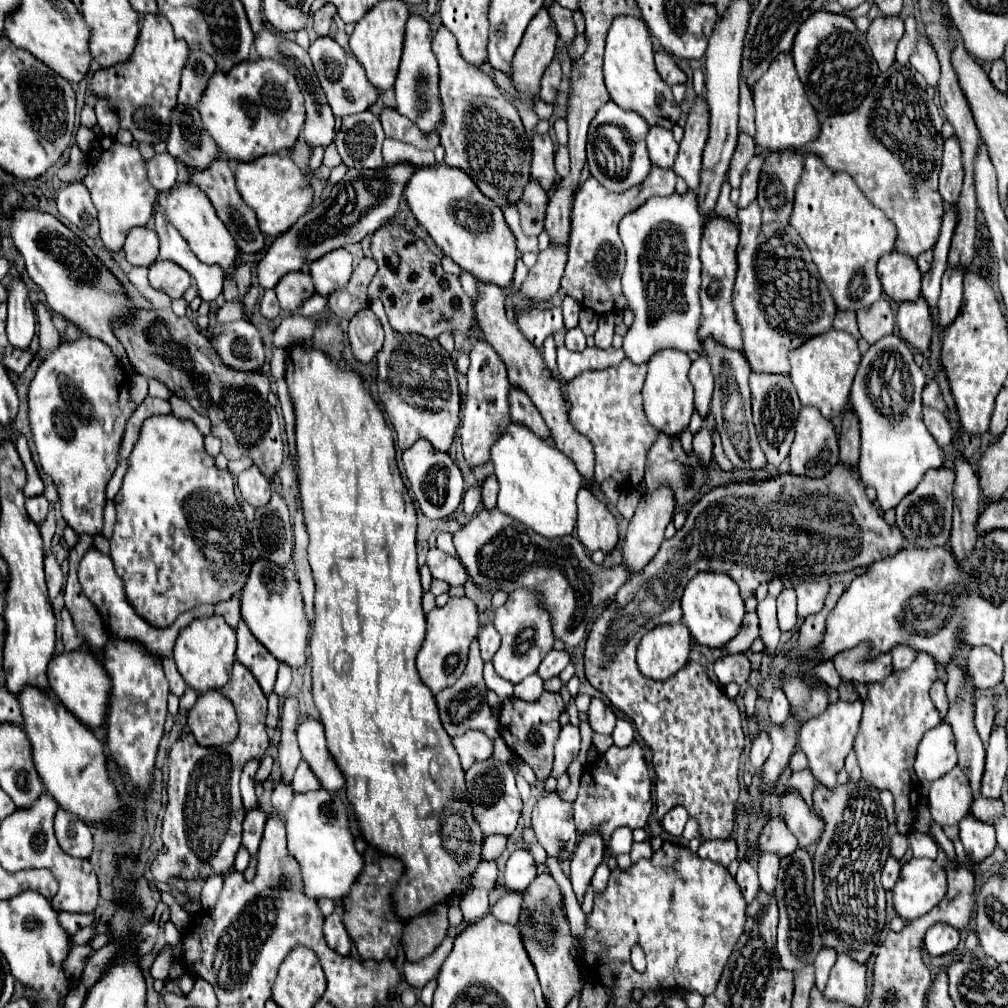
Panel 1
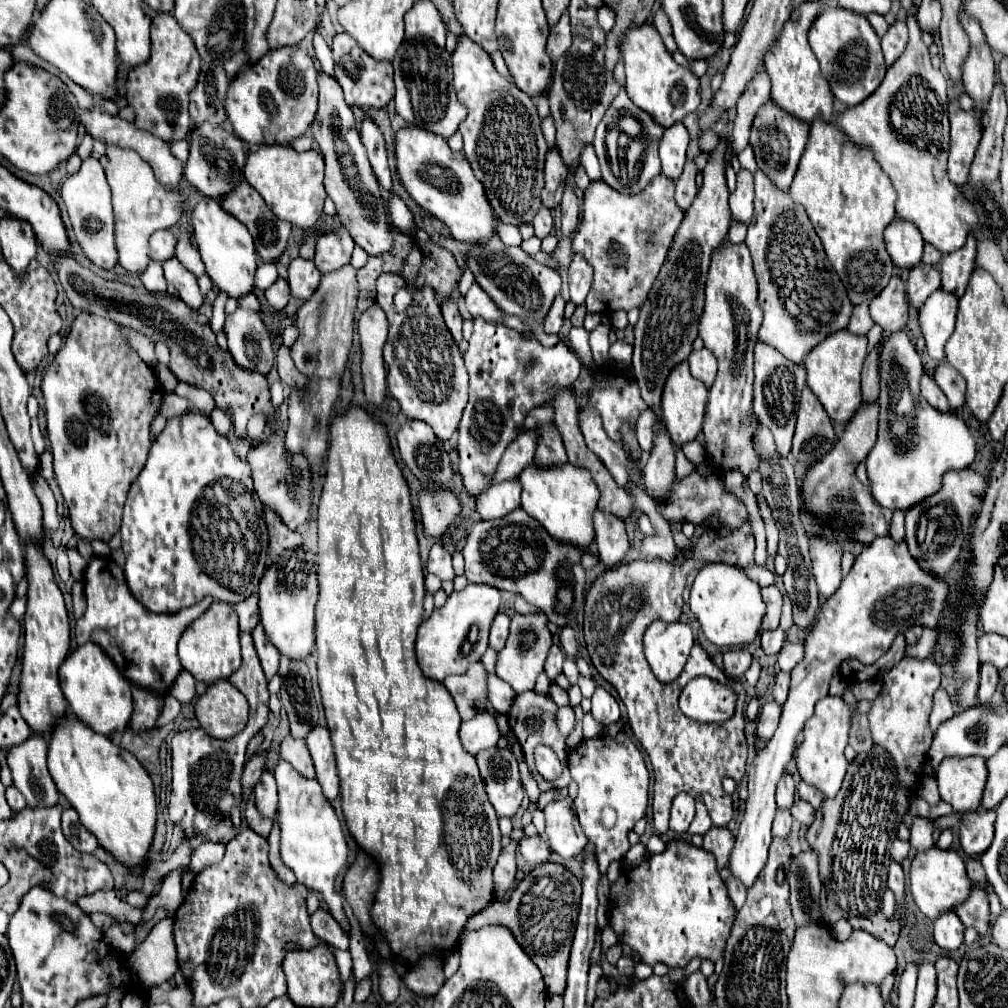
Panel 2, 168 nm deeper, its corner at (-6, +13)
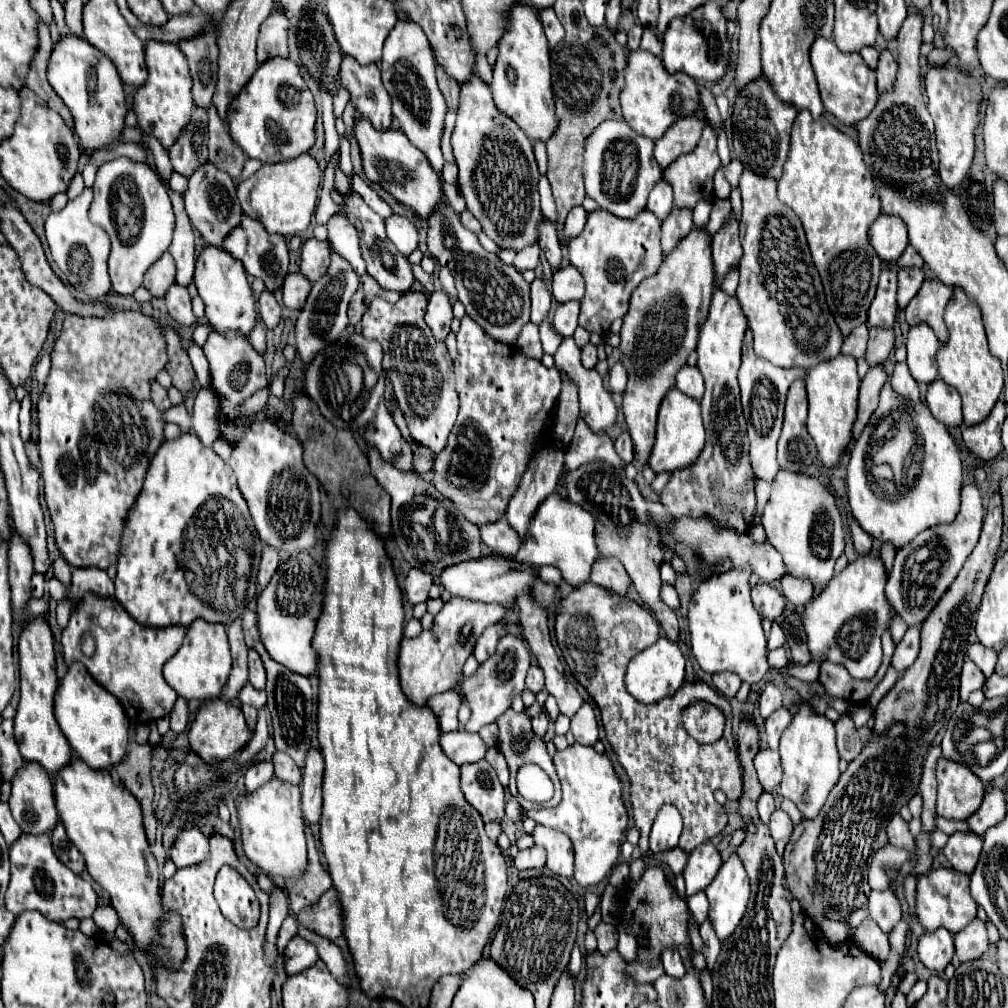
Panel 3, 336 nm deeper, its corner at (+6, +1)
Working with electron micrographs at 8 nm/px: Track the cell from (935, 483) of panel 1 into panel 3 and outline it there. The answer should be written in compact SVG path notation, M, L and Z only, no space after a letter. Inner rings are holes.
M967 483L961 489L961 509L955 521L941 523L939 527L929 527L919 533L907 547L901 547L895 555L895 563L885 587L887 599L893 609L903 617L907 625L919 625L925 615L935 607L939 597L953 583L957 573L961 571L965 559L971 555L977 545L981 525L983 525L983 501L975 483Z

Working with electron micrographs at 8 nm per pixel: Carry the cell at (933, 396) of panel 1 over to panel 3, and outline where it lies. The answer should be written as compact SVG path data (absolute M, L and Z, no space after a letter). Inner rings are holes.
M935 379L935 383L929 385L927 389L927 407L933 413L933 417L943 423L945 427L949 425L961 425L961 397L959 393L943 383L941 379Z

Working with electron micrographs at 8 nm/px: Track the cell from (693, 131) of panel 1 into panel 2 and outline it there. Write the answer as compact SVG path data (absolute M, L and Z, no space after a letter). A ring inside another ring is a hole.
M687 161L687 167L683 169L683 175L679 177L677 187L675 187L675 201L681 207L681 211L687 211L691 207L697 193L699 193L699 189L697 189L697 165L695 165L695 161Z

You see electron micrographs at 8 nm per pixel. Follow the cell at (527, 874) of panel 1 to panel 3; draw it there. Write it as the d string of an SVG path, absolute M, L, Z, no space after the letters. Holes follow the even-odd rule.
M537 845L519 851L519 855L513 859L517 869L541 869L545 865L545 851Z

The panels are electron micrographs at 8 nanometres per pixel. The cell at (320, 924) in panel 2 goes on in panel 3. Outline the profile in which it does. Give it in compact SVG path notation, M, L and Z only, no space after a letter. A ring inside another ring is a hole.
M295 935L283 953L283 963L287 969L287 975L295 975L311 965L315 965L319 959L319 951L315 951L313 943L307 943L303 937Z

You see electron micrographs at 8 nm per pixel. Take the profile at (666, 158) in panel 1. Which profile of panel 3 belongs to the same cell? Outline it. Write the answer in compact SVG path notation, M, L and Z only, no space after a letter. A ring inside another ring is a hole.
M661 177L659 183L655 183L655 187L651 189L651 195L649 195L649 203L647 203L647 209L653 211L661 221L669 215L673 207L673 195L671 195L671 183L667 183L667 179Z

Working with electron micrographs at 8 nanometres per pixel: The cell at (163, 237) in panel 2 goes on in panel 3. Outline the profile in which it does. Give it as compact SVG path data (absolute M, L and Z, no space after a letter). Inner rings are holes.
M163 253L143 277L143 287L149 289L155 297L165 297L167 287L175 281L175 263L169 253Z

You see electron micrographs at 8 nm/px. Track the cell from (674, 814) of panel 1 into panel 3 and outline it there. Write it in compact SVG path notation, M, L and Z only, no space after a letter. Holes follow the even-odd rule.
M661 807L659 815L655 817L651 835L649 835L649 845L651 845L651 853L663 853L671 847L677 845L679 835L681 835L681 815L675 807Z

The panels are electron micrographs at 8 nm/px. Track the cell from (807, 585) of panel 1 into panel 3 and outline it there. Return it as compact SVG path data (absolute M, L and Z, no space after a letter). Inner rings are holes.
M779 471L771 485L771 499L763 513L769 543L783 555L791 575L811 579L815 591L823 591L833 577L837 557L843 553L843 519L833 495L815 477Z

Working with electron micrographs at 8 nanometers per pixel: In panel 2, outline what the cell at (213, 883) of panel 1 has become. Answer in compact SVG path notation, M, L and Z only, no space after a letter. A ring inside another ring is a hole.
M201 843L199 847L195 847L191 851L191 861L189 861L189 869L195 871L203 871L203 867L209 867L211 863L219 863L225 855L225 845L223 843Z

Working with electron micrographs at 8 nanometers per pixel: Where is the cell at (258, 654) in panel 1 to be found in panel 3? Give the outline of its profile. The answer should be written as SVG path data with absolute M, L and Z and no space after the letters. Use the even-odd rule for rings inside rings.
M249 649L249 683L255 689L265 687L265 667L261 663L261 657L255 649Z

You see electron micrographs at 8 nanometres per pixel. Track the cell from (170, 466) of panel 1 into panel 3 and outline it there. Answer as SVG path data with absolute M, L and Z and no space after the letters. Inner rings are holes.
M195 433L165 439L165 443L161 443L159 451L153 455L139 499L133 503L133 509L123 523L115 599L137 623L145 627L189 627L199 617L209 623L233 623L243 615L249 601L255 597L261 547L263 543L255 531L247 503L237 489L237 479L231 465L223 461L211 447L203 445ZM209 499L219 503L219 517L213 517L213 509L205 505Z

